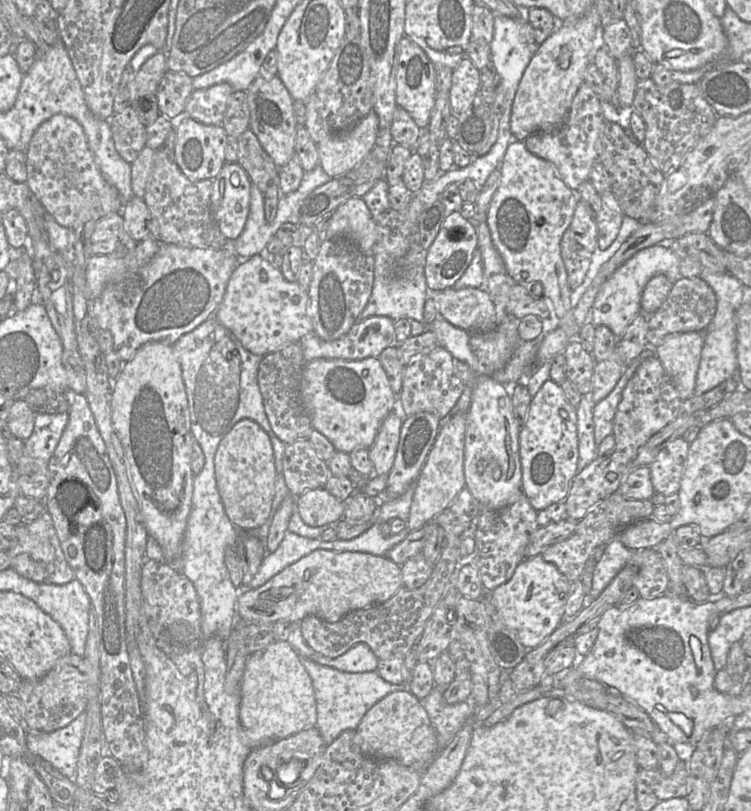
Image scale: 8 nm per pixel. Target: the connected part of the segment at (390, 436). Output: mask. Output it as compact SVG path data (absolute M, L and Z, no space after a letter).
M398 410L391 412L383 421L374 443L369 448L369 458L377 475L388 475L394 464L404 415Z

